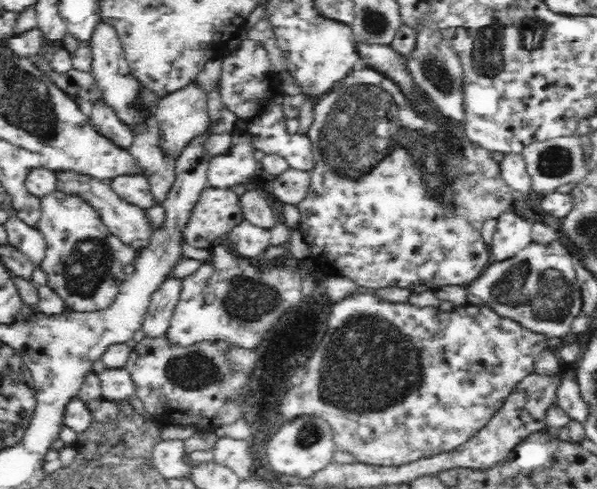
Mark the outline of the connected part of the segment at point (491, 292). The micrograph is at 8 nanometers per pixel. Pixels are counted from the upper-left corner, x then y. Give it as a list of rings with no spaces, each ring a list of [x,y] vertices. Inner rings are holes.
[[[559,239],[542,244],[533,240],[514,256],[501,262],[492,262],[481,275],[465,283],[468,293],[481,298],[484,304],[499,312],[499,315],[521,317],[523,326],[547,337],[571,335],[570,325],[580,314],[580,287],[576,282],[574,257]],[[521,305],[531,306],[533,313],[521,313]]]

